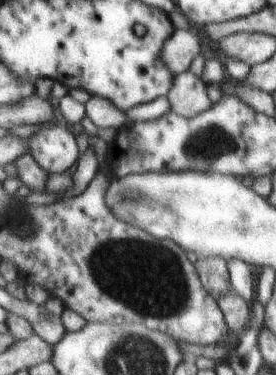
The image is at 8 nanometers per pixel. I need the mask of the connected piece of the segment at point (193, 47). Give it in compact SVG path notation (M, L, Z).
M178 29L164 44L162 60L172 70L174 76L180 76L188 72L192 60L202 54L202 38L198 32L192 34L192 30Z

